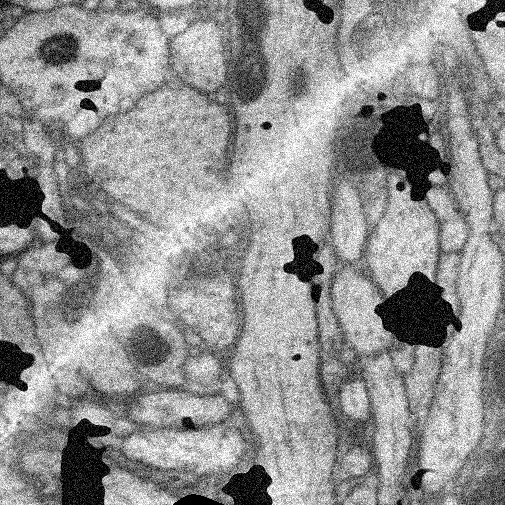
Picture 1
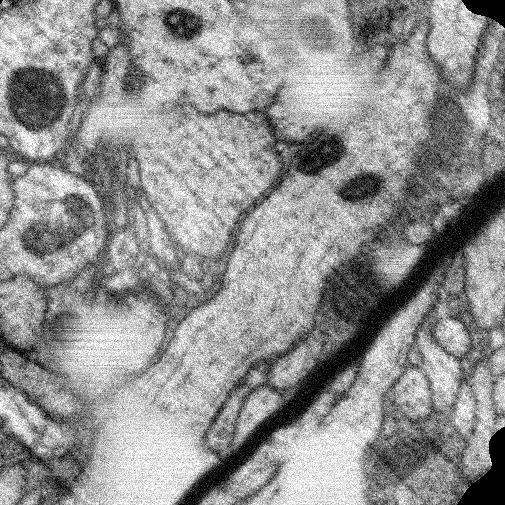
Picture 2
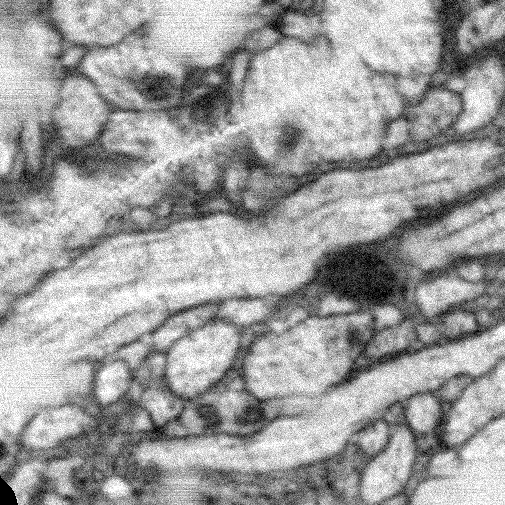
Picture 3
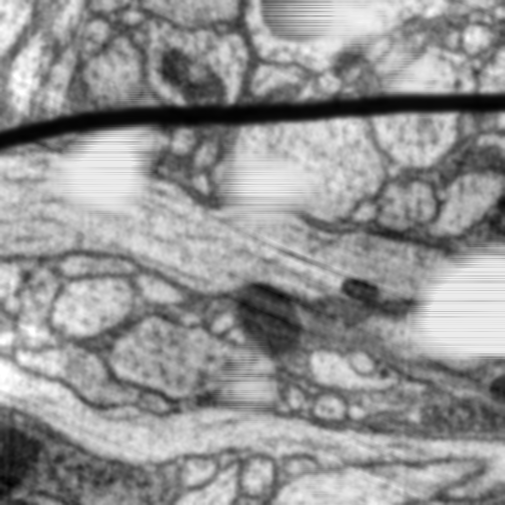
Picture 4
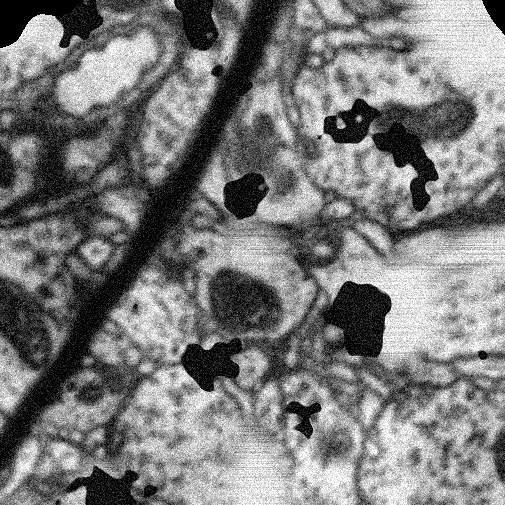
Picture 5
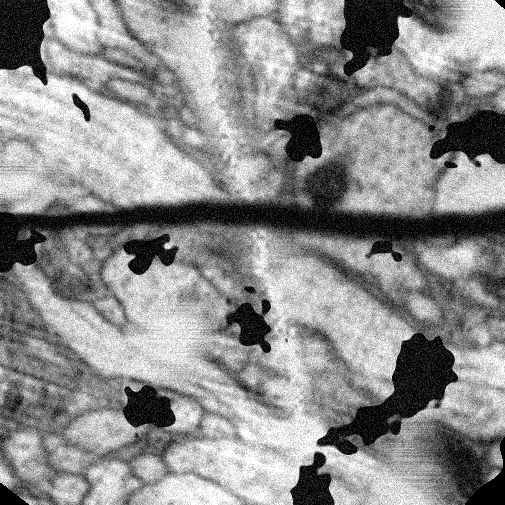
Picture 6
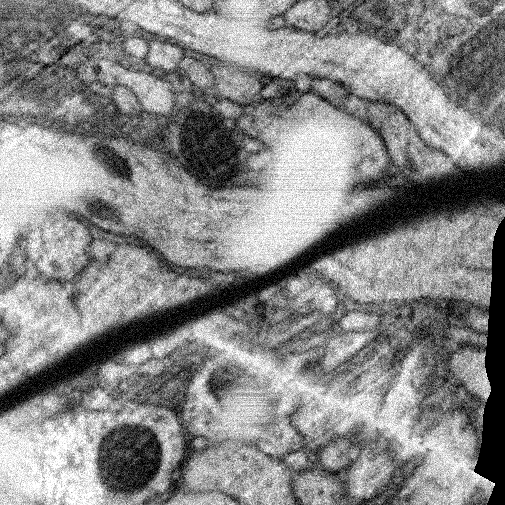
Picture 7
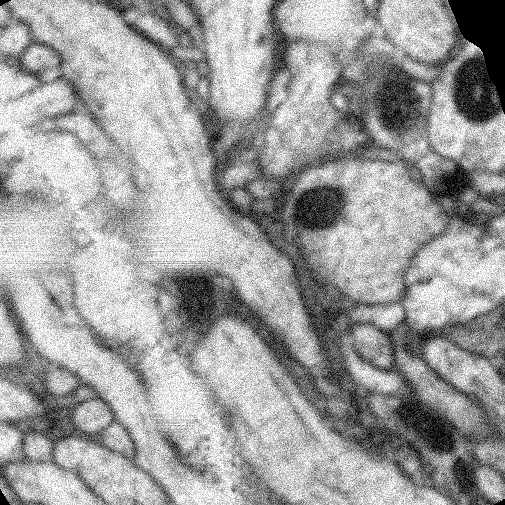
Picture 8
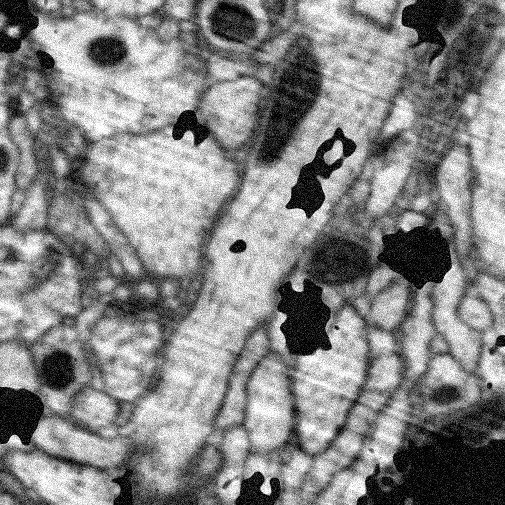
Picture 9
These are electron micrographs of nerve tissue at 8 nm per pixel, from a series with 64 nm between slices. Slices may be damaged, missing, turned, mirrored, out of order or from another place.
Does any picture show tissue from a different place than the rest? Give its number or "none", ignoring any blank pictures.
5

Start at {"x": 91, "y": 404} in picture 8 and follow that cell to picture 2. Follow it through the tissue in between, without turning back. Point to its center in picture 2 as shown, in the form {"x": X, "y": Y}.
{"x": 451, "y": 336}

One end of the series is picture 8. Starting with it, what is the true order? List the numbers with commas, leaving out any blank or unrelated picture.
8, 6, 3, 4, 7, 2, 1, 9

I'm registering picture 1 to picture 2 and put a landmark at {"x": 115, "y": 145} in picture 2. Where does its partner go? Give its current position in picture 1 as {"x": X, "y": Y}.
{"x": 78, "y": 189}

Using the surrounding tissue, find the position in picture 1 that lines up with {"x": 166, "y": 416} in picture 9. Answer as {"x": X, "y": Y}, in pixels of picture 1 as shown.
{"x": 266, "y": 350}

